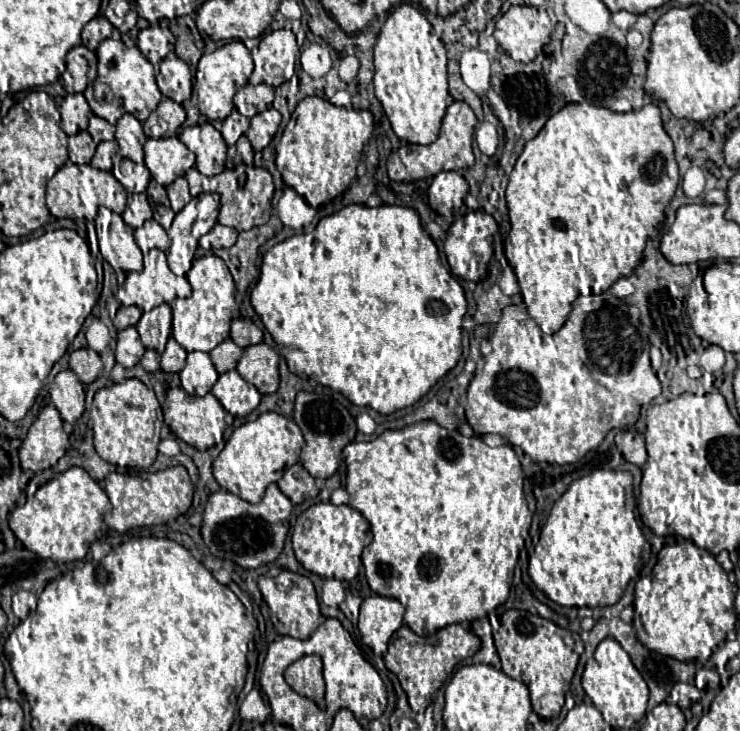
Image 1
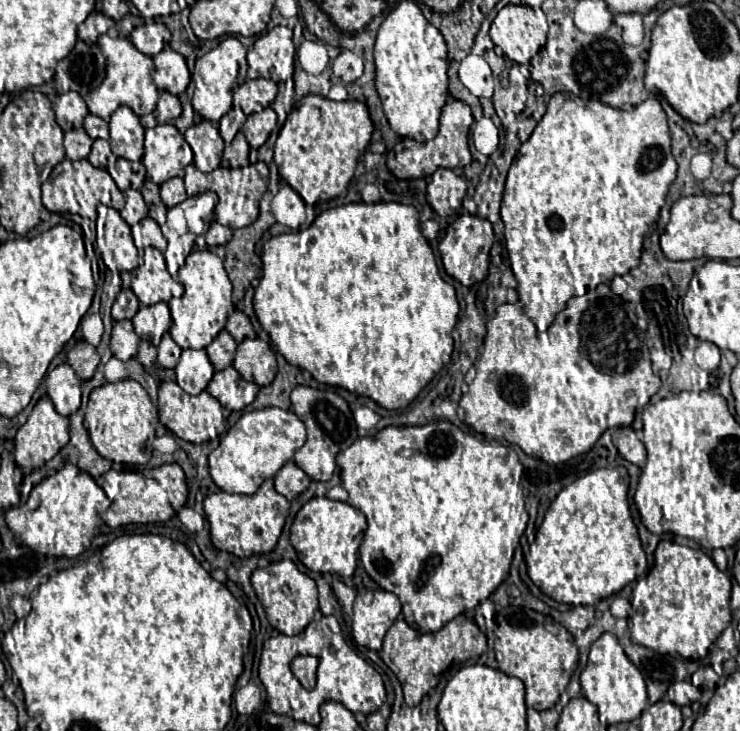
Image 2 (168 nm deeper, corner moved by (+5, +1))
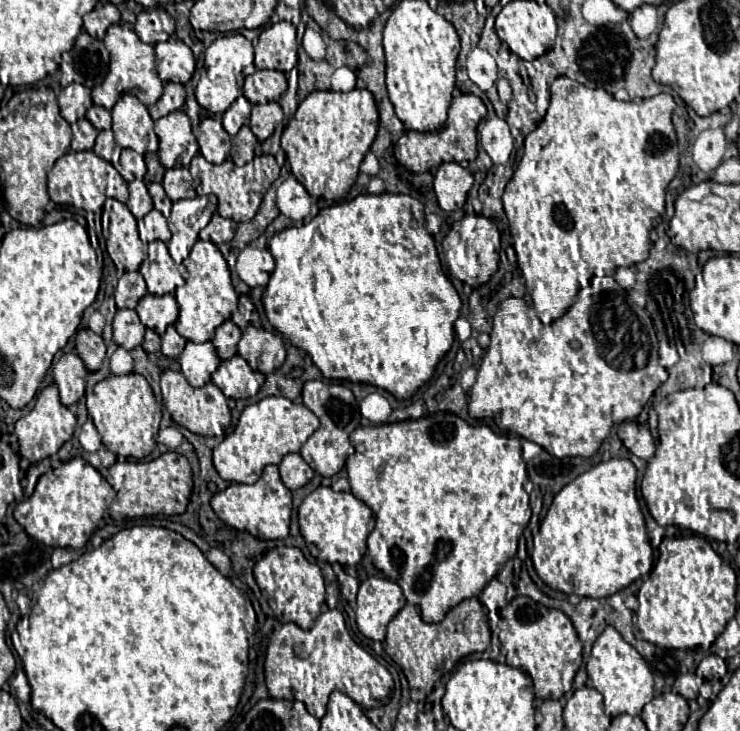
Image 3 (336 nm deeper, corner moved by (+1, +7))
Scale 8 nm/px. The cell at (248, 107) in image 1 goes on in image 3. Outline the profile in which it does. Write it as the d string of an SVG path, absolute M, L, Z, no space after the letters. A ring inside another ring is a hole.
M256 70L245 79L243 95L255 104L265 104L270 101L279 101L281 93L287 89L287 79L281 71Z

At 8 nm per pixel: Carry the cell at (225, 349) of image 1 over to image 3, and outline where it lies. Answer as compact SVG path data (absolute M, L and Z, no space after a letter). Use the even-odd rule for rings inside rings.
M225 321L223 325L219 325L215 337L213 337L213 345L217 349L217 355L225 361L231 359L233 355L237 355L237 343L239 343L241 331L233 321Z

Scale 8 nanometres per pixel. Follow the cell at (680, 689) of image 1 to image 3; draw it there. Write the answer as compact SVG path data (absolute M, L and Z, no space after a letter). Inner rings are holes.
M695 673L679 675L673 685L675 690L687 700L696 699L699 695L699 689L705 680Z

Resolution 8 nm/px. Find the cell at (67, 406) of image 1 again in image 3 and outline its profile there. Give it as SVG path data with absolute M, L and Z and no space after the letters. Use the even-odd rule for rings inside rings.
M65 353L53 365L53 379L61 393L61 403L65 407L75 405L85 393L85 375L87 369L77 353Z

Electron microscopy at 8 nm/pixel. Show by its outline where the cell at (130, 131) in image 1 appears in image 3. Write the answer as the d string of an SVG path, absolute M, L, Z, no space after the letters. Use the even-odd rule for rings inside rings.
M125 93L115 103L111 113L117 145L133 149L137 153L157 151L157 135L153 131L153 119L149 117L147 107L135 95Z

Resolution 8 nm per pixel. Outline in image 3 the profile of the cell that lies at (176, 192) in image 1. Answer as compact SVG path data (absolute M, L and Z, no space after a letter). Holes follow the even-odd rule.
M179 167L179 169L167 169L165 177L163 177L163 189L167 193L167 197L171 201L179 201L179 199L189 199L195 197L195 189L193 189L193 179L189 169Z

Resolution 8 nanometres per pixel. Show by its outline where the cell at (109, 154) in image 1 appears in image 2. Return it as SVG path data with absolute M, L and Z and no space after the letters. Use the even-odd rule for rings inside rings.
M95 139L93 147L91 147L91 153L89 153L89 163L93 167L107 167L107 157L111 155L111 147L109 147L109 141L105 139Z

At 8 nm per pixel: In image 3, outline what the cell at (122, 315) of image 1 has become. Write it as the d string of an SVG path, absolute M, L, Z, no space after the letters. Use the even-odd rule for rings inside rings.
M139 271L125 273L115 287L117 309L135 309L139 299L145 295L147 295L147 287L143 275Z

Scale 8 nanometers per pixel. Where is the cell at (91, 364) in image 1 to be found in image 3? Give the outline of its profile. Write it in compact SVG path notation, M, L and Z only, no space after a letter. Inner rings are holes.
M81 329L75 339L75 351L89 371L97 371L105 357L105 343L101 335L93 333L91 329Z

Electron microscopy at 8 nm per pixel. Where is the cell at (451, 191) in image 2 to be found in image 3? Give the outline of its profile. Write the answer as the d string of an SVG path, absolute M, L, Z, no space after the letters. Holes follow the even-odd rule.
M443 163L435 173L435 195L439 207L445 211L457 211L465 205L467 191L473 185L473 175L459 163Z

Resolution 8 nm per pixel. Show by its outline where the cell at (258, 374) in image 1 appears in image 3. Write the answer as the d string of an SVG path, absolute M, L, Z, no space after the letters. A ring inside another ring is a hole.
M253 325L243 331L237 353L251 365L251 369L259 369L263 375L273 373L285 361L283 339Z

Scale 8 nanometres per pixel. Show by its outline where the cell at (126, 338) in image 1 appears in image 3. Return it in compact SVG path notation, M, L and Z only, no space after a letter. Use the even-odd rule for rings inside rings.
M119 309L113 319L113 341L127 351L135 349L143 341L145 327L141 325L137 313L133 309Z

